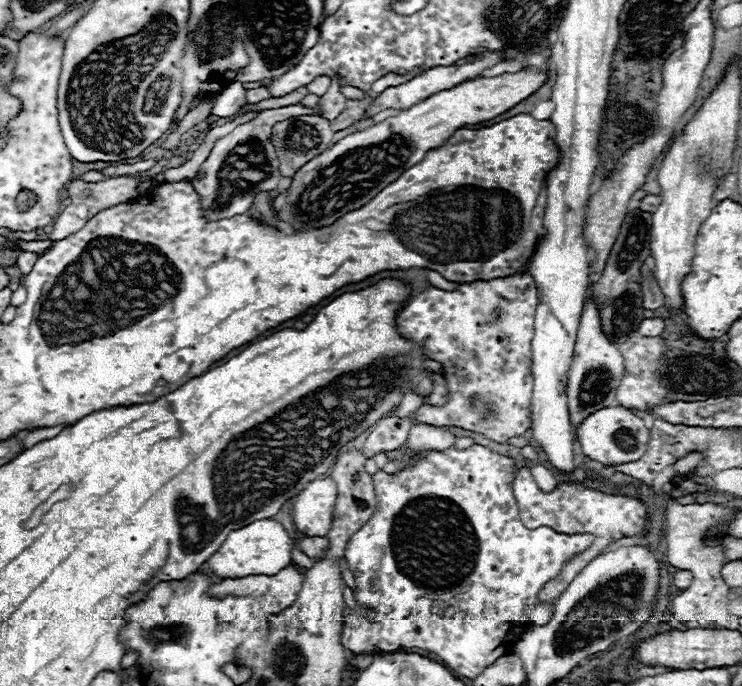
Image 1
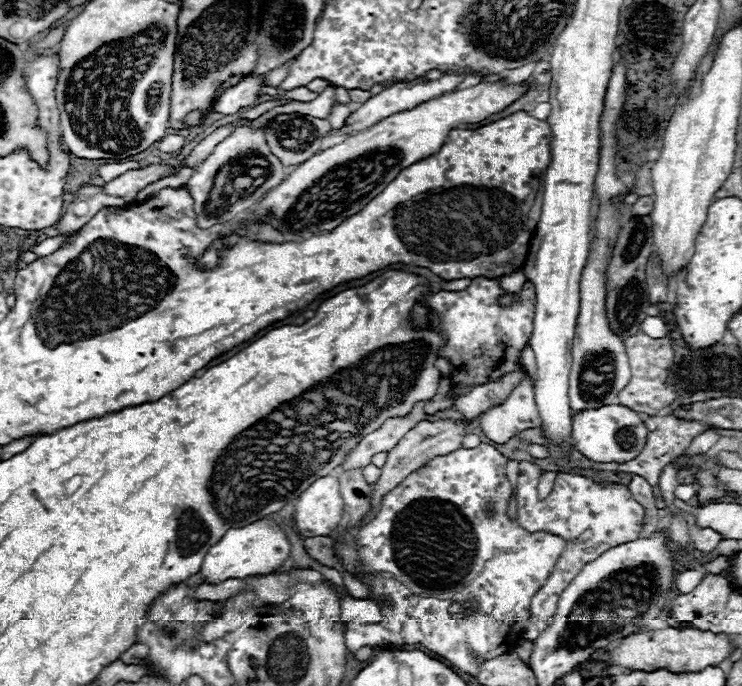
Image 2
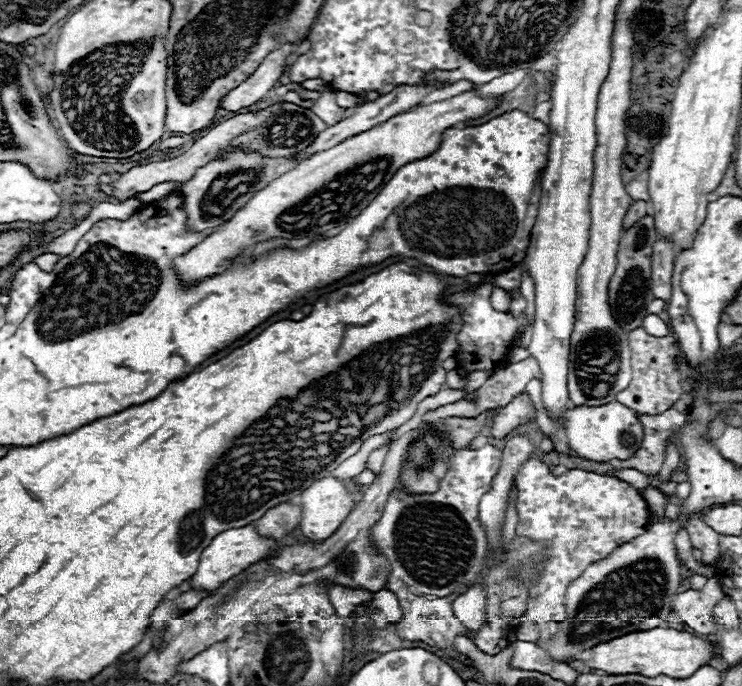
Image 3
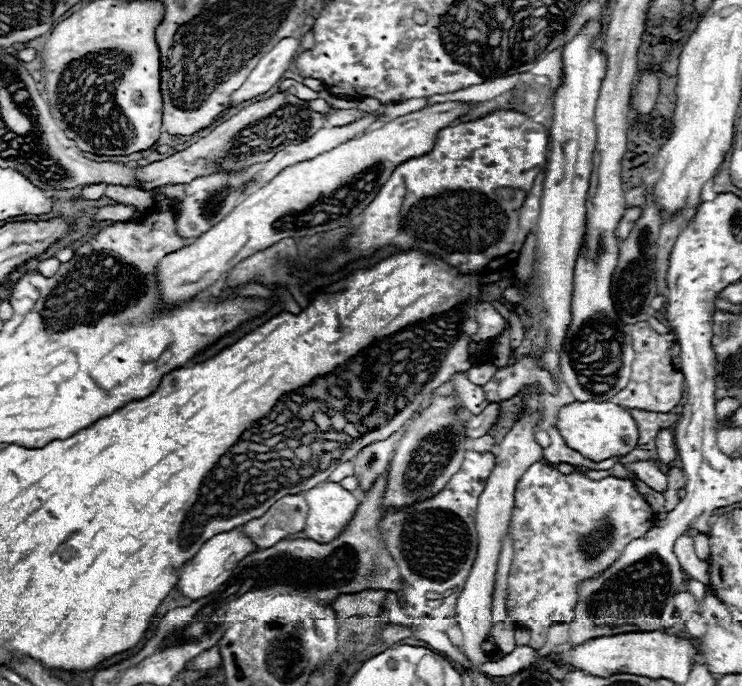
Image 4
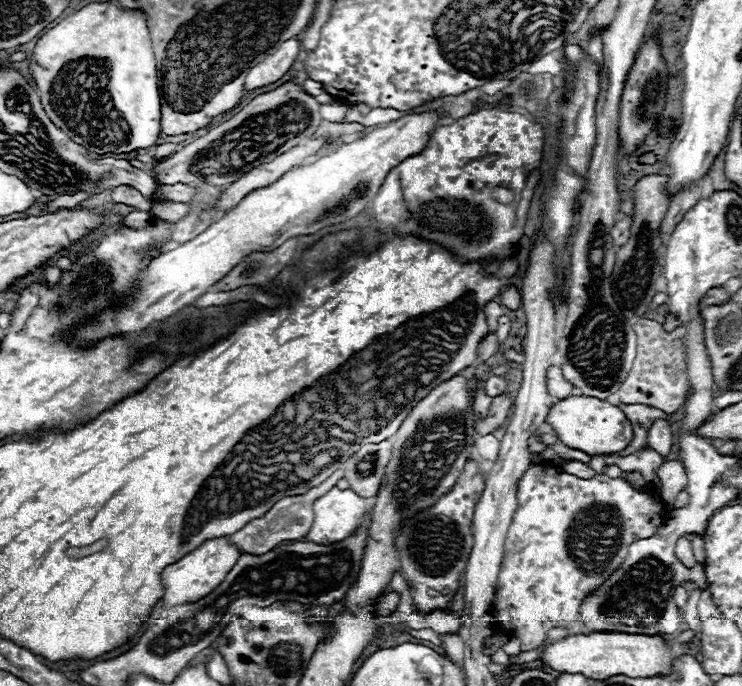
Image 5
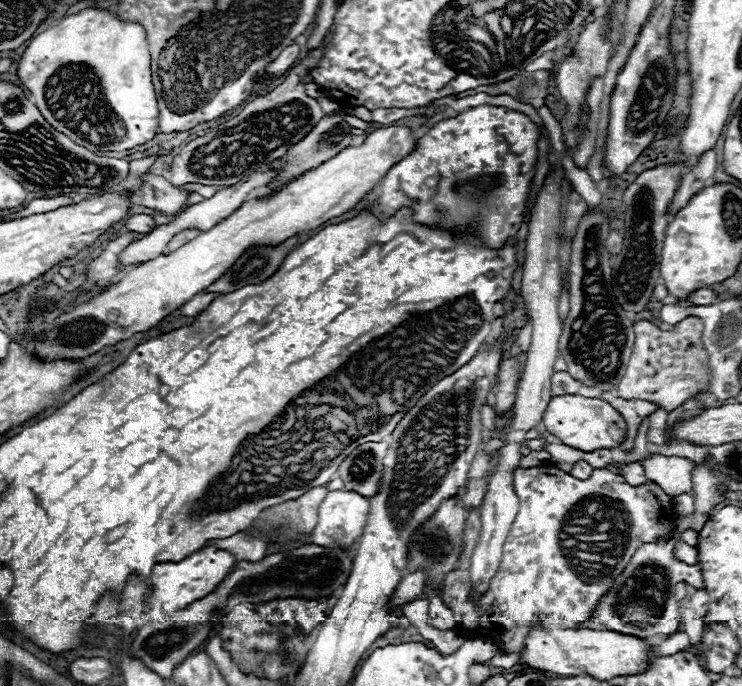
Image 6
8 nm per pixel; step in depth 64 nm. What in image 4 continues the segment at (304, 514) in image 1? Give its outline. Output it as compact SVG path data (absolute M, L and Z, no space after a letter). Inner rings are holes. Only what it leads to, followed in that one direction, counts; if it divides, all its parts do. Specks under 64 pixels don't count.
M322 482L304 492L308 504L308 516L304 526L304 536L310 540L326 542L334 540L338 532L350 522L358 508L358 498L342 488L338 482Z

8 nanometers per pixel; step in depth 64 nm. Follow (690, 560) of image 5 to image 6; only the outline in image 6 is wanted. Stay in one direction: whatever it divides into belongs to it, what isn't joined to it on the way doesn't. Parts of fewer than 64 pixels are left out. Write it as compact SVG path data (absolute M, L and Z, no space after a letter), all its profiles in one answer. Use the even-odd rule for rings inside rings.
M678 542L678 548L676 548L676 558L682 560L684 564L696 564L698 562L698 552L696 548L690 548L686 542Z

